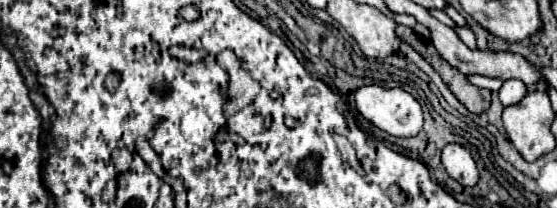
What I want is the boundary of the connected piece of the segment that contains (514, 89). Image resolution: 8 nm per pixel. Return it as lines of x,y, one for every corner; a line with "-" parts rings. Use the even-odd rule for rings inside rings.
505,80
499,90
499,100
503,106
511,106
511,104
517,104
525,94
527,94
527,88
521,80

